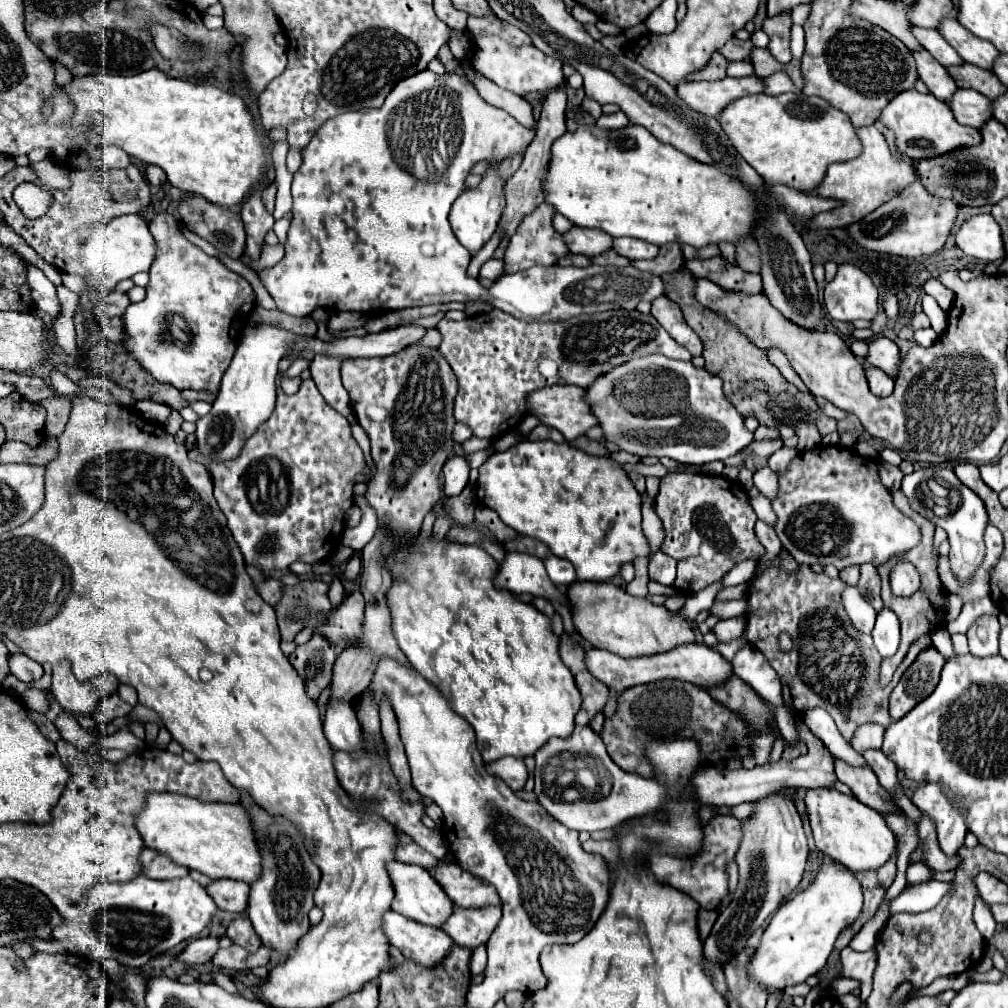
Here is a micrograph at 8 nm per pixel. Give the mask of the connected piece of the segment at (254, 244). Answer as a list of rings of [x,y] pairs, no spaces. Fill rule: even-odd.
[[[260,186],[258,192],[254,192],[254,194],[248,198],[248,202],[242,204],[242,220],[244,220],[244,228],[246,228],[246,252],[244,252],[244,254],[246,254],[252,262],[256,262],[256,260],[260,258],[260,250],[262,250],[262,246],[264,246],[264,236],[266,236],[266,232],[272,230],[272,226],[274,226],[274,218],[272,218],[272,214],[266,212],[266,208],[264,208],[264,204],[262,204],[262,200],[260,200],[260,192],[262,192],[262,186]]]

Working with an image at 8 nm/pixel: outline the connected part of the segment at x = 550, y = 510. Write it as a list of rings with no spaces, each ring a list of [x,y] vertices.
[[[522,440],[516,446],[508,448],[506,452],[496,452],[492,454],[482,466],[480,466],[480,478],[478,478],[478,488],[474,489],[476,498],[479,502],[496,510],[498,516],[502,518],[504,524],[508,524],[510,528],[514,528],[518,534],[524,536],[532,536],[538,538],[540,542],[544,542],[554,556],[560,556],[564,560],[570,560],[576,568],[576,580],[610,580],[614,576],[620,574],[620,568],[624,564],[632,564],[636,558],[648,558],[650,550],[648,550],[648,538],[644,538],[642,526],[640,526],[640,494],[638,490],[632,486],[630,478],[626,476],[626,472],[622,470],[622,466],[618,466],[616,462],[604,458],[604,456],[588,456],[582,450],[576,450],[568,444],[556,444],[552,440],[542,440],[542,442],[530,442],[530,440]]]

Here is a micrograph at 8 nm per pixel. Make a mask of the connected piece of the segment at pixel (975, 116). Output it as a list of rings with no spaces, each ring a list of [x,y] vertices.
[[[958,88],[948,100],[948,106],[960,124],[966,124],[972,128],[980,128],[992,116],[990,100],[976,90]]]

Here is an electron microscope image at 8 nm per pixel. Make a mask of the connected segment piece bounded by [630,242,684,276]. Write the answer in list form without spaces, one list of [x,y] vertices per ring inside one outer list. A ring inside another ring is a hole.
[[[674,242],[674,244],[662,246],[660,254],[656,258],[652,258],[652,260],[632,260],[630,264],[634,268],[640,268],[640,270],[646,270],[646,272],[662,276],[666,272],[676,272],[678,268],[682,268],[684,256],[682,256],[680,246]]]

